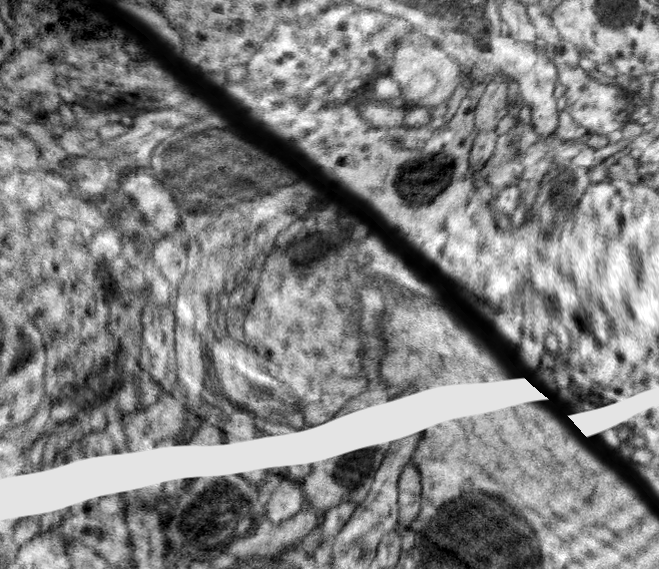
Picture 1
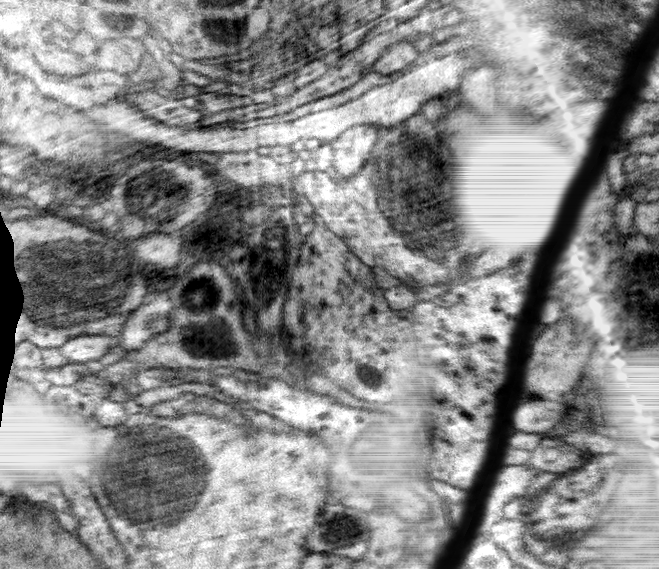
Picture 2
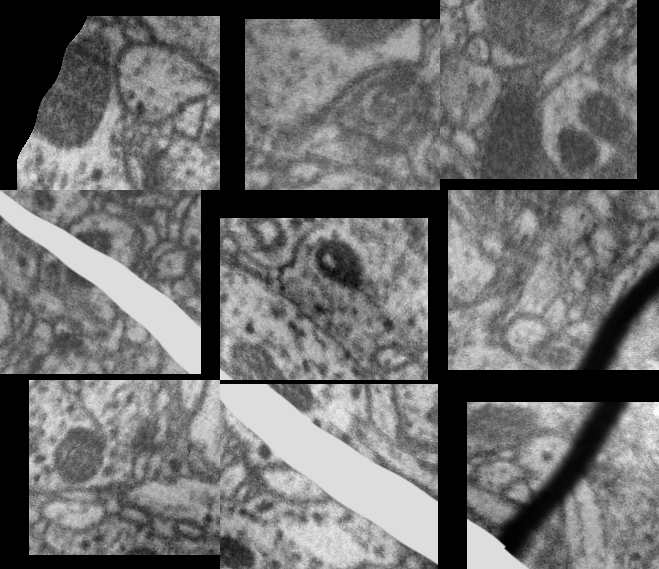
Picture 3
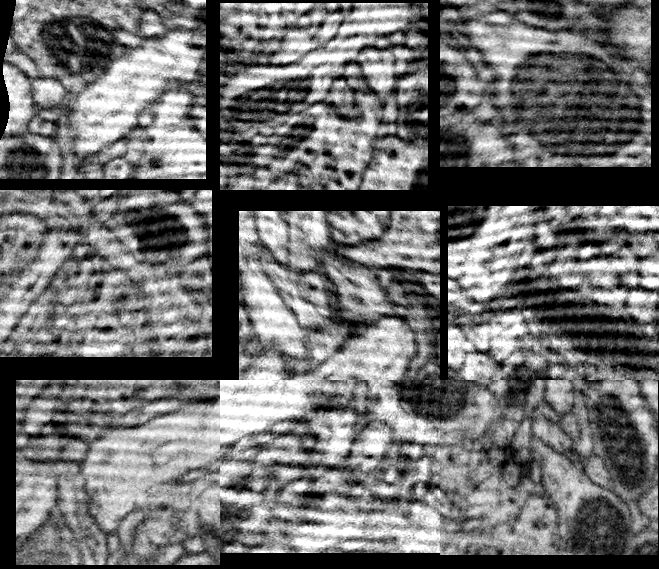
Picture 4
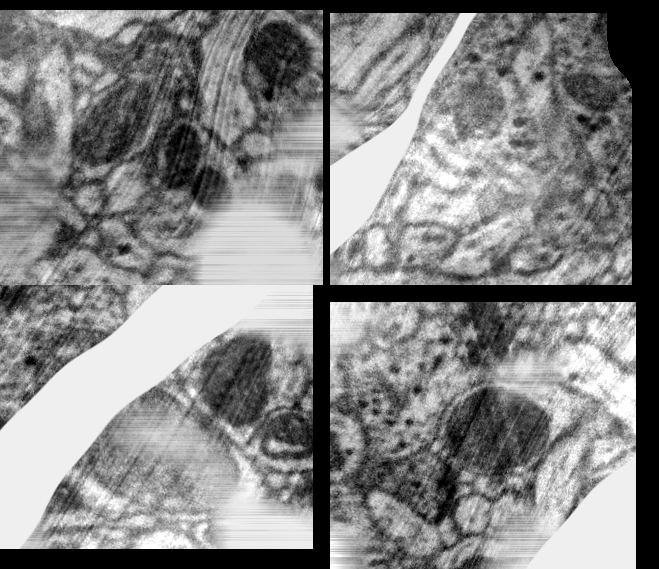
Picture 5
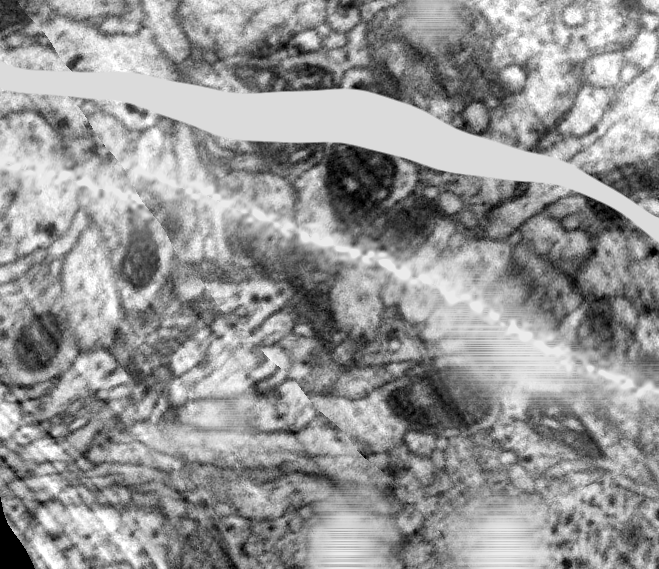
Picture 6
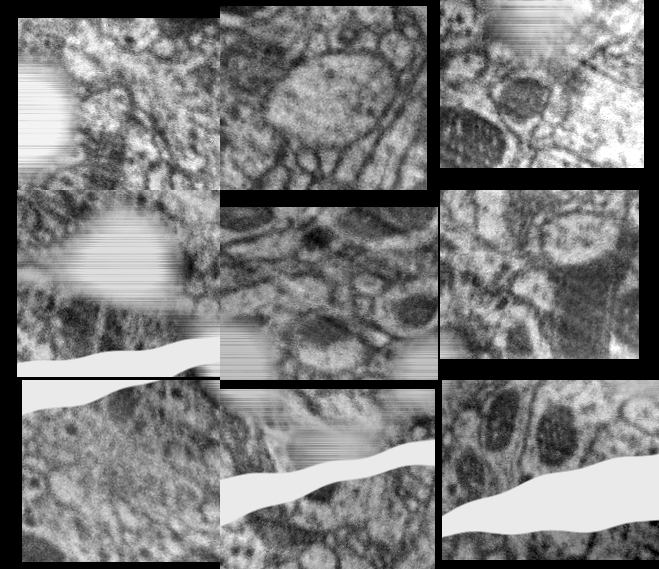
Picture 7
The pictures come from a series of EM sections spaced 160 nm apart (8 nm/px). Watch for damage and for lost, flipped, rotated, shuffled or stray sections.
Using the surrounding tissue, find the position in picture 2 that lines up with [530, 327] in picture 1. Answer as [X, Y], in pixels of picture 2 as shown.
[440, 517]

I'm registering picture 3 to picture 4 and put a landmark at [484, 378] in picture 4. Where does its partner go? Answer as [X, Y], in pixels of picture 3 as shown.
[545, 294]

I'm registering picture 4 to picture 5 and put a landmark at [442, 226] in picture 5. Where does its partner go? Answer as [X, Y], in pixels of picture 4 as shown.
[190, 204]

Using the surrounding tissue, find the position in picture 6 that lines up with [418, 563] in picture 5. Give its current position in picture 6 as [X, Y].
[493, 241]

